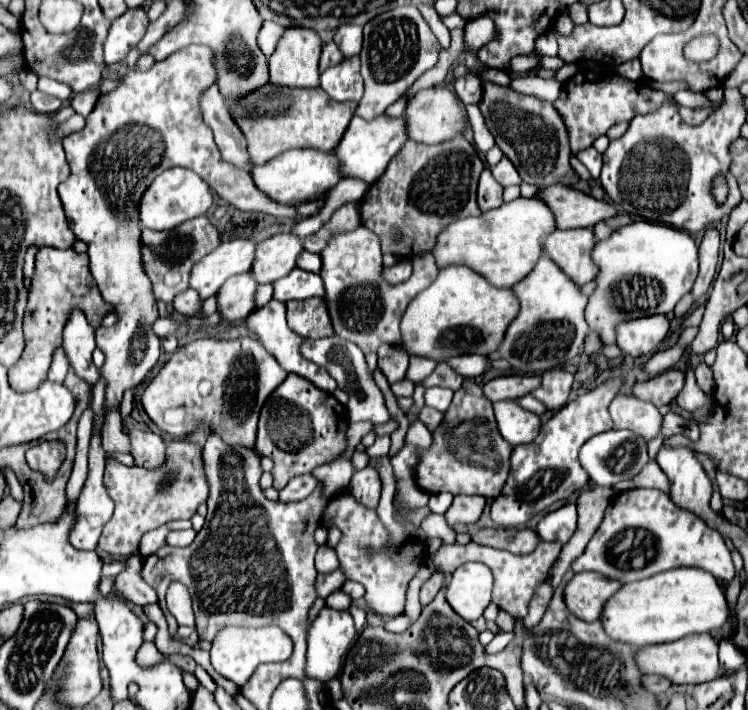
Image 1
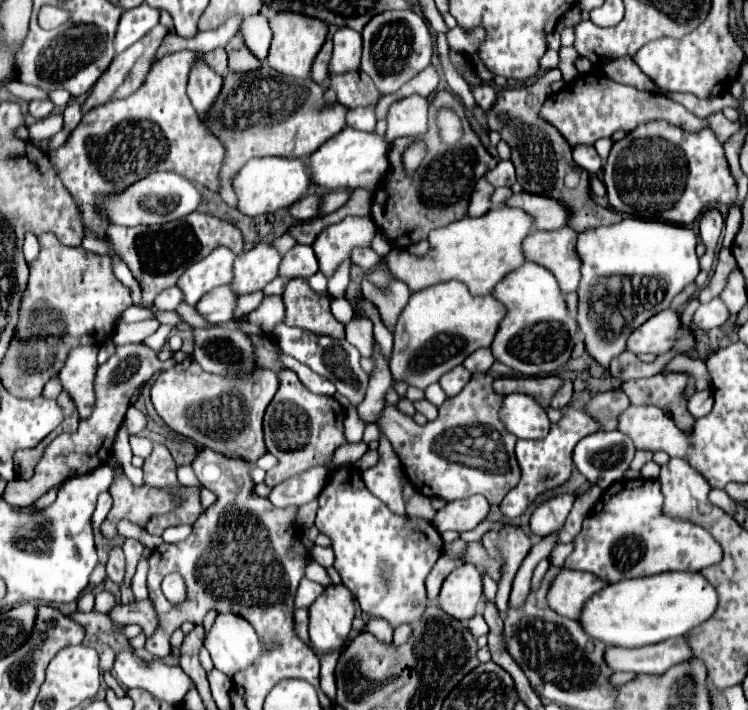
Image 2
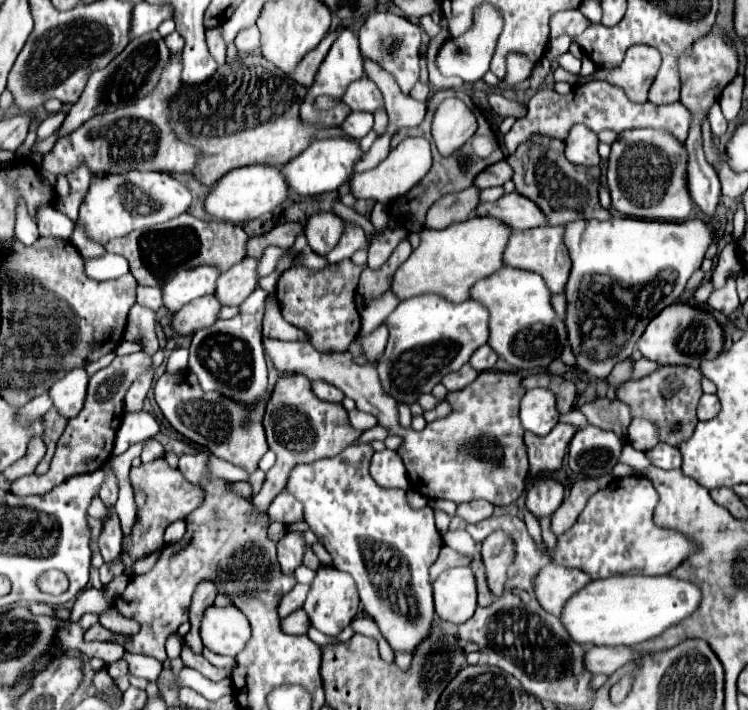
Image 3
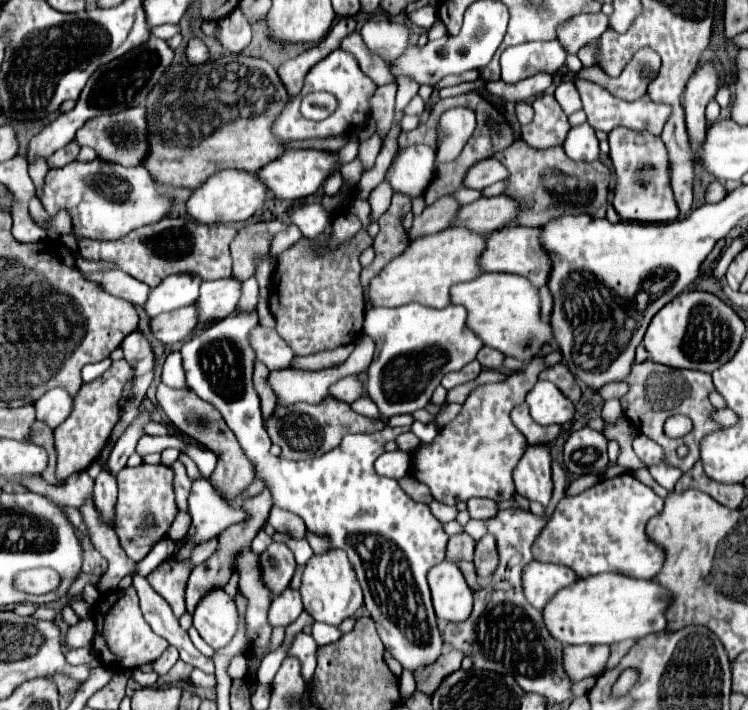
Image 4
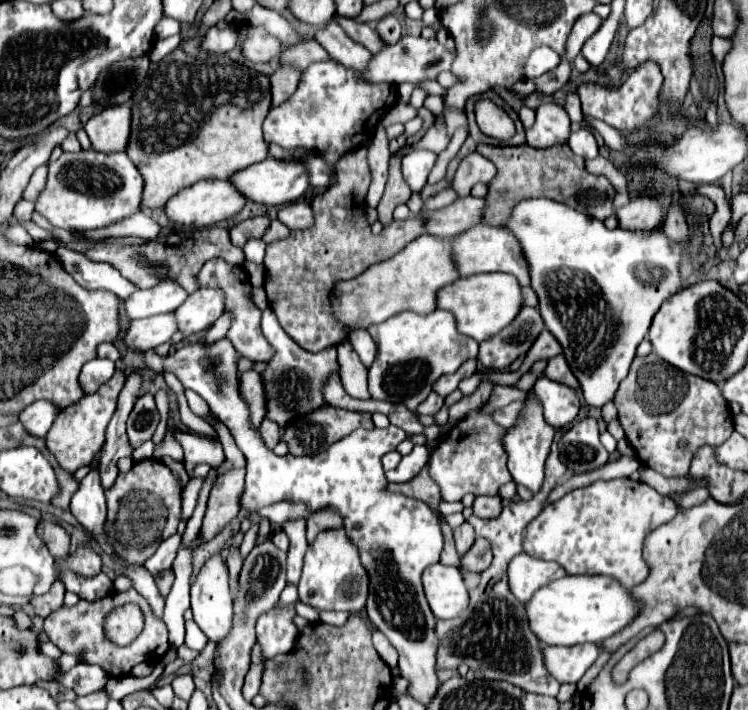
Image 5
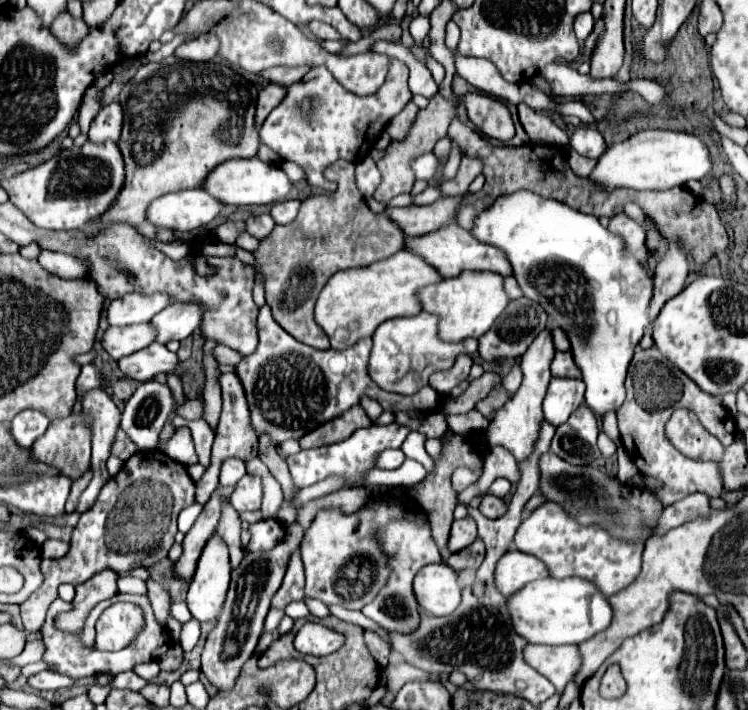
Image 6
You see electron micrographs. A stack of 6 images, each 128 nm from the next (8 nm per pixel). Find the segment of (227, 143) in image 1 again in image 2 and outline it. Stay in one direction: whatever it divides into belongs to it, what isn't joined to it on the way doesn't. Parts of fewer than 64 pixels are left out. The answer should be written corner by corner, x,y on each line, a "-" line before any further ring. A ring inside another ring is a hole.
196,64
196,68
192,68
188,80
188,96
200,118
208,116
212,104
222,90
222,82
222,76
212,72
206,64

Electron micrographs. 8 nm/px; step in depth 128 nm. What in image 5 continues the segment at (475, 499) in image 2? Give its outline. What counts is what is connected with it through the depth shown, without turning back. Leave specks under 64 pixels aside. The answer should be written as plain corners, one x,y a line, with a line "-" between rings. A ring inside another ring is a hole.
476,496
472,508
478,518
496,518
500,514
500,498
498,496

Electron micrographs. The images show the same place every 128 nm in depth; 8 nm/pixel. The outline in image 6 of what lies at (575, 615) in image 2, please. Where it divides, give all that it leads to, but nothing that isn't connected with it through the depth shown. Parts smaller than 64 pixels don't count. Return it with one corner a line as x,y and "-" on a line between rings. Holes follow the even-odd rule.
520,550
506,552
506,556
500,558
500,564
496,566
496,586
508,598
514,596
528,582
548,578
548,576
550,572
542,560
524,554

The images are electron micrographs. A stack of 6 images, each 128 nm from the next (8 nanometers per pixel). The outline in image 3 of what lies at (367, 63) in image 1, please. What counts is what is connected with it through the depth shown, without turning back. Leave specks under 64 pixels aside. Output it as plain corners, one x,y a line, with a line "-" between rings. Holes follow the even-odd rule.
374,12
366,18
360,32
360,52
366,60
372,60
374,64
382,66
386,72
390,72
400,90
408,94
412,86
418,82
420,76
420,44
422,44
422,28
412,24
408,18
392,14
392,12
-
352,112
344,122
342,122
342,132
352,136
352,138
362,138
372,130
372,114
364,112

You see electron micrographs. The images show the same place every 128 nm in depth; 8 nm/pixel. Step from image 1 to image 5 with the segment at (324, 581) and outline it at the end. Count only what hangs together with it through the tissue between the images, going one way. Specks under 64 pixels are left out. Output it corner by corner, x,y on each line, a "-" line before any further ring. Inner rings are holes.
294,604
274,606
256,620
256,636
266,658
276,654
288,654
298,640
298,630
294,626

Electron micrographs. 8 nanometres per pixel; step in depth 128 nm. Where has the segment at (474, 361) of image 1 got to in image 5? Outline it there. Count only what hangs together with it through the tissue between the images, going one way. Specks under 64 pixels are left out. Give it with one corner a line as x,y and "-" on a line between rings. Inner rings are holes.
524,306
510,328
500,332
496,340
480,344
478,362
488,370
506,370
520,354
528,352
542,328
544,322
540,312
536,308

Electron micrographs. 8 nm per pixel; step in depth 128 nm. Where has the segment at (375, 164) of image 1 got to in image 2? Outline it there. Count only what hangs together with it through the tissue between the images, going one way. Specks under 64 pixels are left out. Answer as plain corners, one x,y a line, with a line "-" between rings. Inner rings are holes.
346,126
336,138
322,144
310,156
310,172
316,184
336,190
336,188
364,188
374,190
388,170
388,142
386,136
372,132
362,132

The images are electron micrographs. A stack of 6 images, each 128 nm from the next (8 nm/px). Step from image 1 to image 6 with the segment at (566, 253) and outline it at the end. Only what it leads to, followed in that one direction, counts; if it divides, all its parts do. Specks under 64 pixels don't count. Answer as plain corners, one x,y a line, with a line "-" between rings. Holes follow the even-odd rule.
458,224
440,228
440,232
430,232
428,236
406,238
406,250
420,254
424,260
428,260
428,264
436,266
438,272
446,278
458,276
464,270
488,270
488,272
498,272
502,276
512,276
512,266
500,248
476,240
472,232
460,228

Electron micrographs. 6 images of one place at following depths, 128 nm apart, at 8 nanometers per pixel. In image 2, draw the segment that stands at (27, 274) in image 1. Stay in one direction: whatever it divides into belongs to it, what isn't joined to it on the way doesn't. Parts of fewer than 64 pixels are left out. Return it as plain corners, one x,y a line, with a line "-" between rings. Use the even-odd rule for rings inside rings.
28,234
28,236
26,236
26,242
24,242
24,256
26,256
26,262
32,264
32,262
38,258
38,252
40,252
38,238
36,238
34,234

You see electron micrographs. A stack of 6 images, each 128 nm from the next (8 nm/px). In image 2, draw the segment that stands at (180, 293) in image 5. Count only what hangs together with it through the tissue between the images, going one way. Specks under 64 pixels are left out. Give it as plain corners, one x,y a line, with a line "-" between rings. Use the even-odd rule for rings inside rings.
218,246
204,260
192,264
178,280
178,288
184,292
184,300
196,306
198,300
212,288
230,284
236,258
238,256
230,248

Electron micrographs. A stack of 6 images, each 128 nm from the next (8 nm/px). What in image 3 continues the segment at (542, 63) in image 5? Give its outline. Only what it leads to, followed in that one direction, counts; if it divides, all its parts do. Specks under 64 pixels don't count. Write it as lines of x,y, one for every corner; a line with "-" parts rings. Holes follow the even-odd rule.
570,36
552,38
552,40
550,40
550,48
548,48
548,52
546,52
546,58
554,64
554,62
556,62
556,58
558,58
560,54
564,54
564,52
569,51
570,44
572,44
572,38
570,38
-
508,56
508,76
504,78
506,84
518,84
531,75
534,64
530,60
524,60
524,56

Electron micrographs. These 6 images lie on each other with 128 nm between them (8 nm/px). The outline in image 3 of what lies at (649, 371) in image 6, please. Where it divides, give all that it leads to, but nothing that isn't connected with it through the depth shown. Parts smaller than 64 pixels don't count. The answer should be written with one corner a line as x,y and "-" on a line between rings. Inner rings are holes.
662,366
660,370
640,378
622,384
616,390
618,400
626,402
632,410
632,416
644,416
648,420
656,420
660,424
660,440
666,444
680,444
680,440
688,440
692,436
698,418
696,418
696,406
702,396
700,388
702,372
692,366
-
674,424
680,428
674,430

